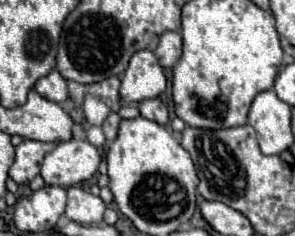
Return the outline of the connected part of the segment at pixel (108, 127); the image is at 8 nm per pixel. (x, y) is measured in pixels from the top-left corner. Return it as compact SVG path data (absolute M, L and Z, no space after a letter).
M111 113L105 121L103 121L103 133L105 133L105 137L107 137L107 143L111 143L113 139L115 139L115 133L117 133L117 129L119 129L119 121L121 121L121 117L117 115L117 113Z

